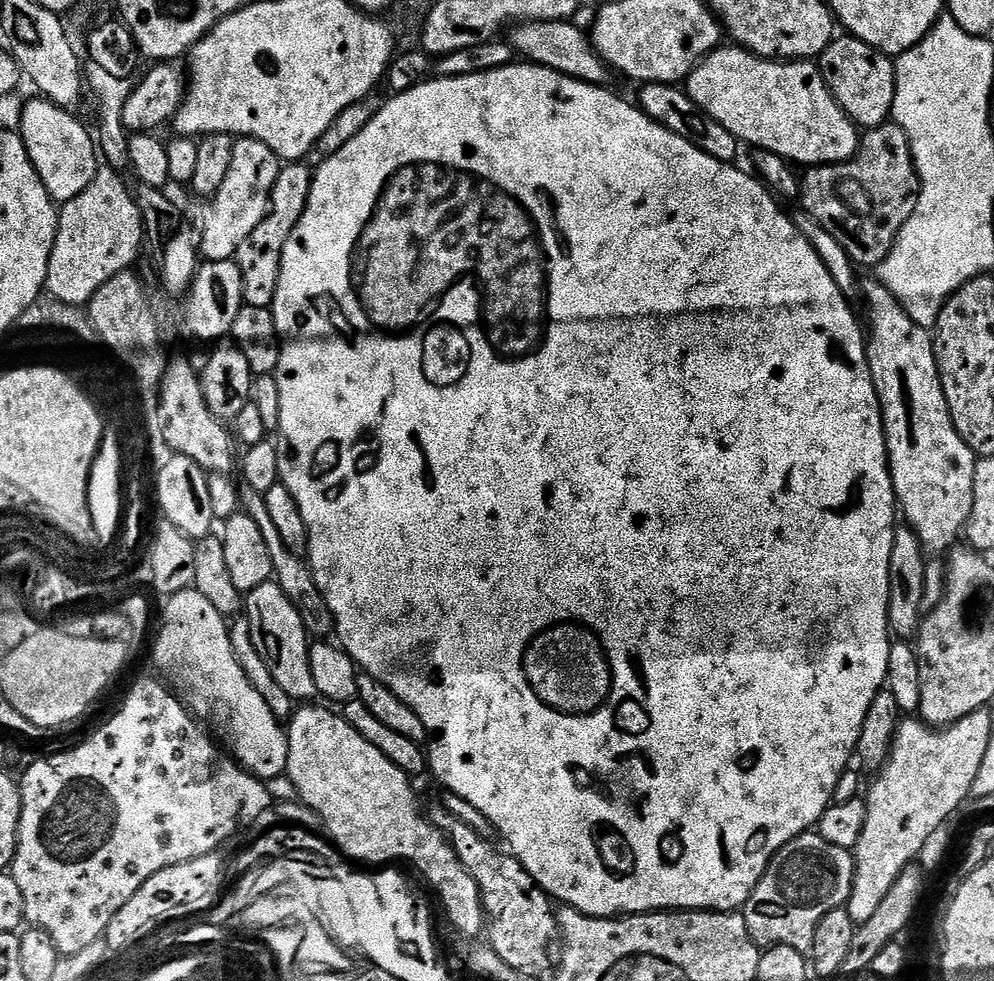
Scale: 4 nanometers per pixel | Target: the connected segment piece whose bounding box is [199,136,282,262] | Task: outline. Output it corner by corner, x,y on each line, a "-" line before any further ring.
245,136
236,140
234,158
230,161
230,174
222,182
215,196
211,197
208,213
204,216
204,228
199,233
200,250
205,261
222,262
235,257
236,251
258,230
268,216
272,202
274,182
282,167
280,157
266,146
266,142

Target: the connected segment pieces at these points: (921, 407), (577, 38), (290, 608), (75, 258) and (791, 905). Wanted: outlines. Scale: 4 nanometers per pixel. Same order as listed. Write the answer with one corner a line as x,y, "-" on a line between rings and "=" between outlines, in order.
872,278
869,284
865,283
862,288
862,301
868,307
868,324
872,327
872,336
867,337
866,347
868,349
868,365
870,366
870,374
872,381
876,387
876,393
880,399
880,413
884,419
884,437
888,443
888,468
892,472
892,485
896,491
896,503
899,511
906,519
907,527
913,528
916,536
924,545
924,551
928,554
940,554
936,552
947,553
949,549
957,543
956,539
961,539
962,533
967,529
968,519
972,513
974,506
974,470
976,469
976,461
978,459
975,452
968,443
961,438
958,430
952,421
950,414
950,406
946,402
946,394
942,390
942,382
938,374
938,366
936,365
936,350
934,347
934,336
931,331
922,326
918,326
918,322
914,322
914,318
910,318
910,314
906,314
906,310
900,304
898,298
894,298
894,294
890,294
890,290
886,290
886,286
880,283
879,279
=
528,20
511,29
510,43
512,49
525,61
541,64
563,76
581,80
587,84
607,85
610,69
603,58
596,53
589,33
567,20
=
269,582
247,593
246,615
254,646
258,646
258,654
262,654
262,662
270,666
270,674
274,674
278,686
282,686
282,690
286,690
286,694
290,694
294,702
315,701
312,699
317,699
318,693
314,686
314,674
310,674
308,657
310,635
304,628
298,611
279,585
=
107,166
99,167
94,182
78,197
61,205
57,215
54,248
50,254
50,262
47,263
47,282
45,284
47,295
67,304
81,307
87,305
98,289
110,278
134,266
132,264
137,260
142,246
144,247
146,237
135,195
131,187
128,188
122,179
124,178
121,173
114,169
=
815,831
802,833
778,850
743,906
742,915
750,938
761,949
781,944
811,953
814,934
822,918
826,918
830,910
847,905
855,873
856,862
849,849
830,846
830,842

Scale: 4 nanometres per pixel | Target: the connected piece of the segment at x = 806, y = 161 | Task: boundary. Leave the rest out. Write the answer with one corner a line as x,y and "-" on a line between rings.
721,46
715,52
705,56
703,60
697,64
695,70
688,75
686,81
686,91
688,97
694,101
706,114
710,114
710,118
714,118
714,122
722,122
722,126
726,126
726,130
730,130
730,134
734,134
737,141
753,144
753,149
764,149
772,151
776,155
780,155
782,159
791,162
793,165
804,164
803,166
815,166
818,164
841,164
852,159
857,152
860,151
860,141
862,139
861,129
854,123
851,118
844,113
842,106
838,106
838,102
834,98
834,94
830,94
830,90
826,86
824,76
821,74
819,67
815,63
806,60
793,60
785,62
783,60
774,60
762,56
756,56
753,52
749,52
746,48
739,46

